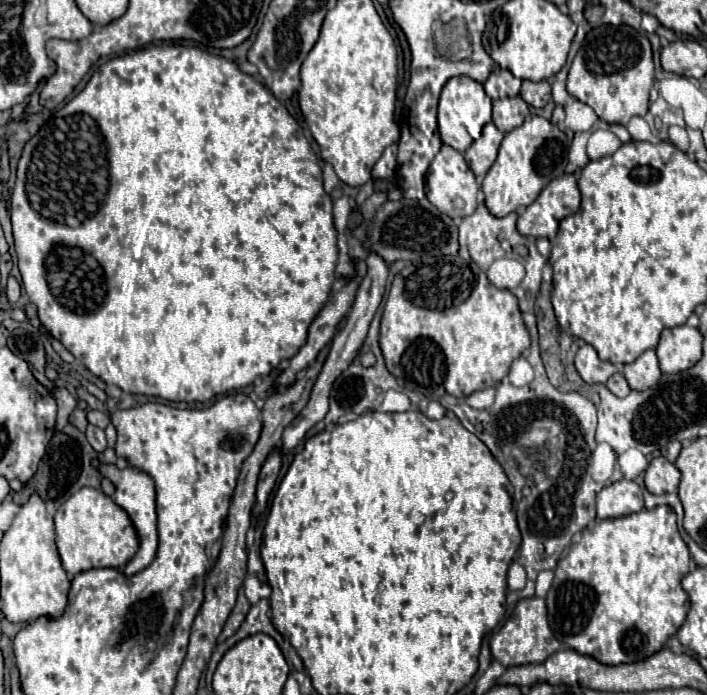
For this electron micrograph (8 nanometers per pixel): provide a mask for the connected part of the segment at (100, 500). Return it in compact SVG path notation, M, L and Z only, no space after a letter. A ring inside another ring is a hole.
M93 487L79 489L69 501L65 501L55 515L57 549L61 549L61 563L71 579L81 571L95 567L123 569L139 549L137 529L131 523L125 509L121 509L111 497Z

